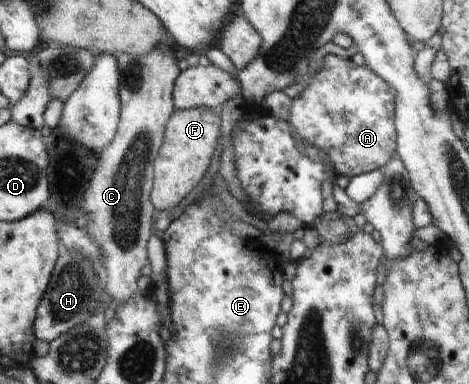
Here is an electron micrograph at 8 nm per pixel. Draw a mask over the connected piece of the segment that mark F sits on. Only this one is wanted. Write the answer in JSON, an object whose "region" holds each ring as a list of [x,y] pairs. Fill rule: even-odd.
{"region":[[[208,107],[177,108],[167,120],[164,140],[154,161],[154,180],[149,199],[155,209],[172,209],[203,179],[217,138],[220,118]]]}

